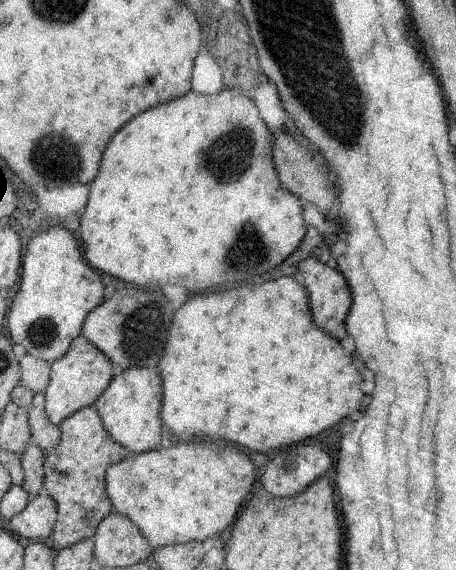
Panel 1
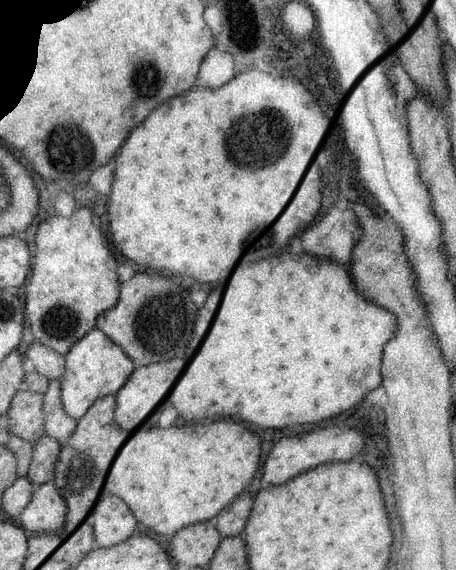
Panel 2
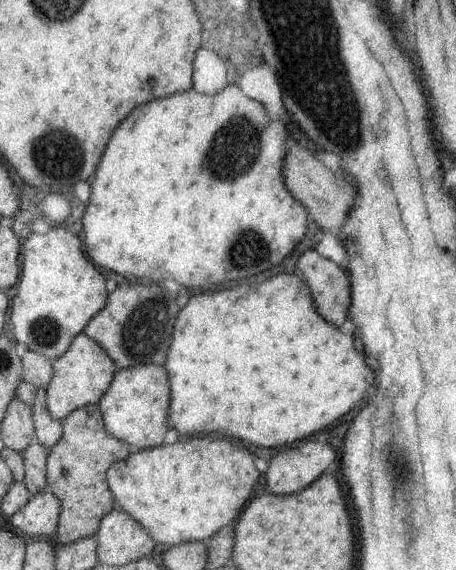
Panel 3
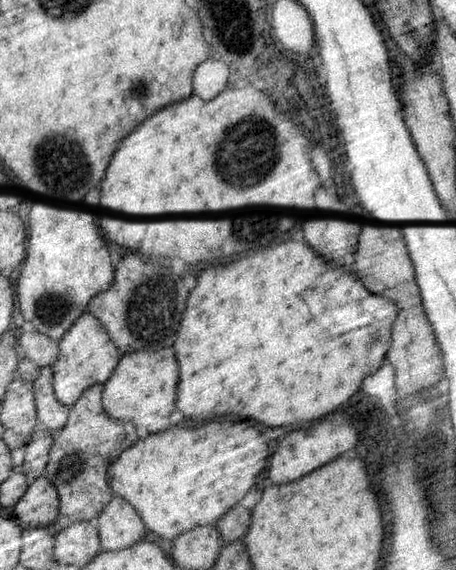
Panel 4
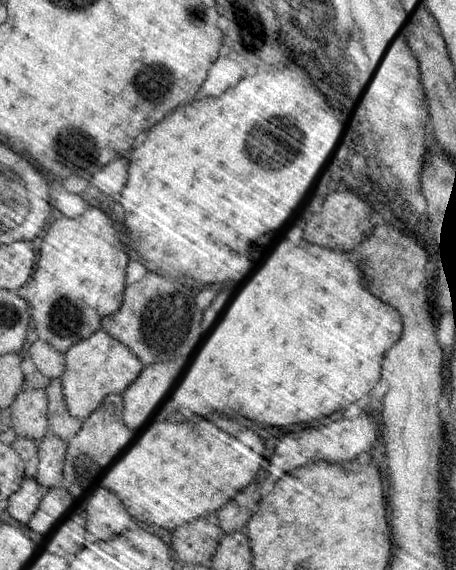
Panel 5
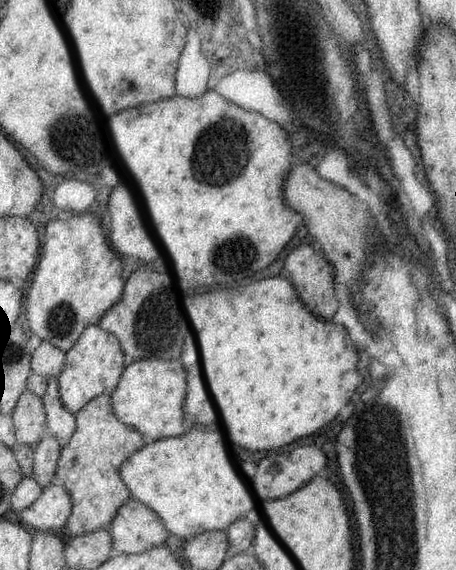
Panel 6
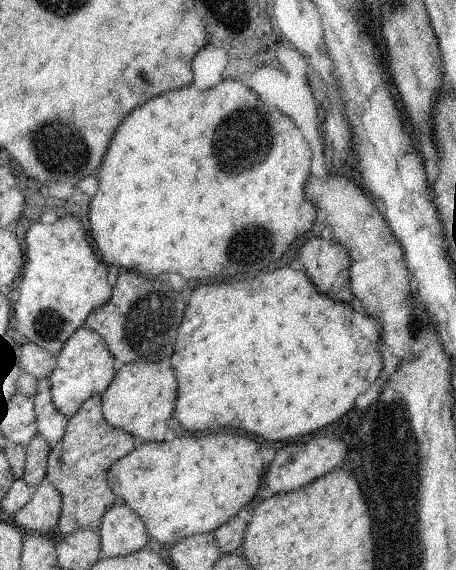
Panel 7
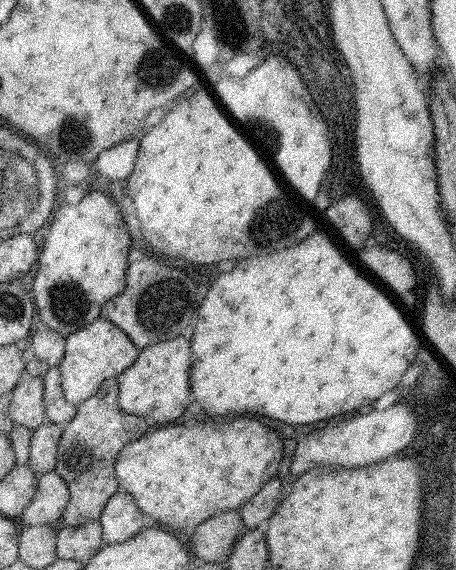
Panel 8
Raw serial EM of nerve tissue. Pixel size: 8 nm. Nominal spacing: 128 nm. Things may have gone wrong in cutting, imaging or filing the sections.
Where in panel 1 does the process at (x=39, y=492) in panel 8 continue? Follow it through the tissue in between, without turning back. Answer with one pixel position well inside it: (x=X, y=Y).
(x=37, y=521)

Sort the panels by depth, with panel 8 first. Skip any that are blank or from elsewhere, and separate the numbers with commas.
8, 5, 2, 4, 7, 6, 3, 1

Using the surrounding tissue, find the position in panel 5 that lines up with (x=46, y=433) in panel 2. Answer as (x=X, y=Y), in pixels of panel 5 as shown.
(x=49, y=435)

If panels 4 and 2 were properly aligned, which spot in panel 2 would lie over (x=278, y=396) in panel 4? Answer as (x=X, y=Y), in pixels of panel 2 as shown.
(x=269, y=403)

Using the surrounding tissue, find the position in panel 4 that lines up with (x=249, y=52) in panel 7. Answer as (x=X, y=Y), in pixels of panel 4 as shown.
(x=249, y=62)

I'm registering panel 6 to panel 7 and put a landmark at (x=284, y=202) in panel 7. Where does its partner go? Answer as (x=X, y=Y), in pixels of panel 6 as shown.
(x=272, y=208)

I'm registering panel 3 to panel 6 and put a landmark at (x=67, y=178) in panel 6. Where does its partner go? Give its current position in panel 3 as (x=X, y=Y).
(x=46, y=188)

